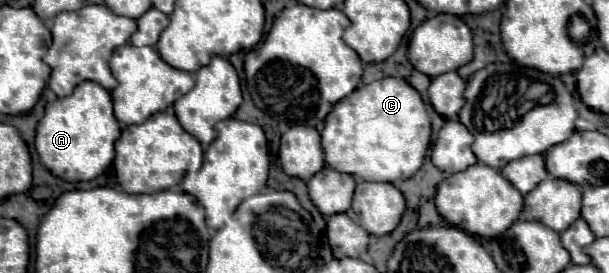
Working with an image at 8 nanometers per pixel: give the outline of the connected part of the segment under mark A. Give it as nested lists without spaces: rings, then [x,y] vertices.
[[[83,82],[71,96],[57,98],[45,106],[45,116],[37,124],[35,148],[41,164],[53,176],[67,182],[93,180],[101,176],[113,162],[113,146],[119,132],[119,122],[113,116],[111,94],[95,82]]]

